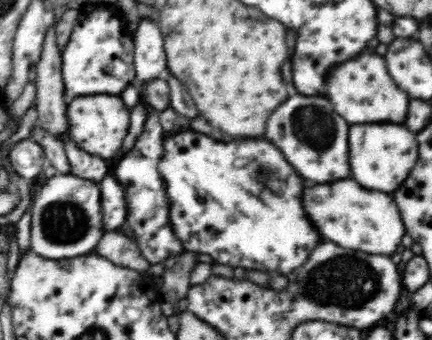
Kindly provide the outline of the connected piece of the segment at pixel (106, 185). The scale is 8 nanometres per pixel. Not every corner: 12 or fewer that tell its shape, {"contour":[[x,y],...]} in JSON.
{"contour":[[111,174],[99,182],[105,232],[129,214],[125,188]]}

